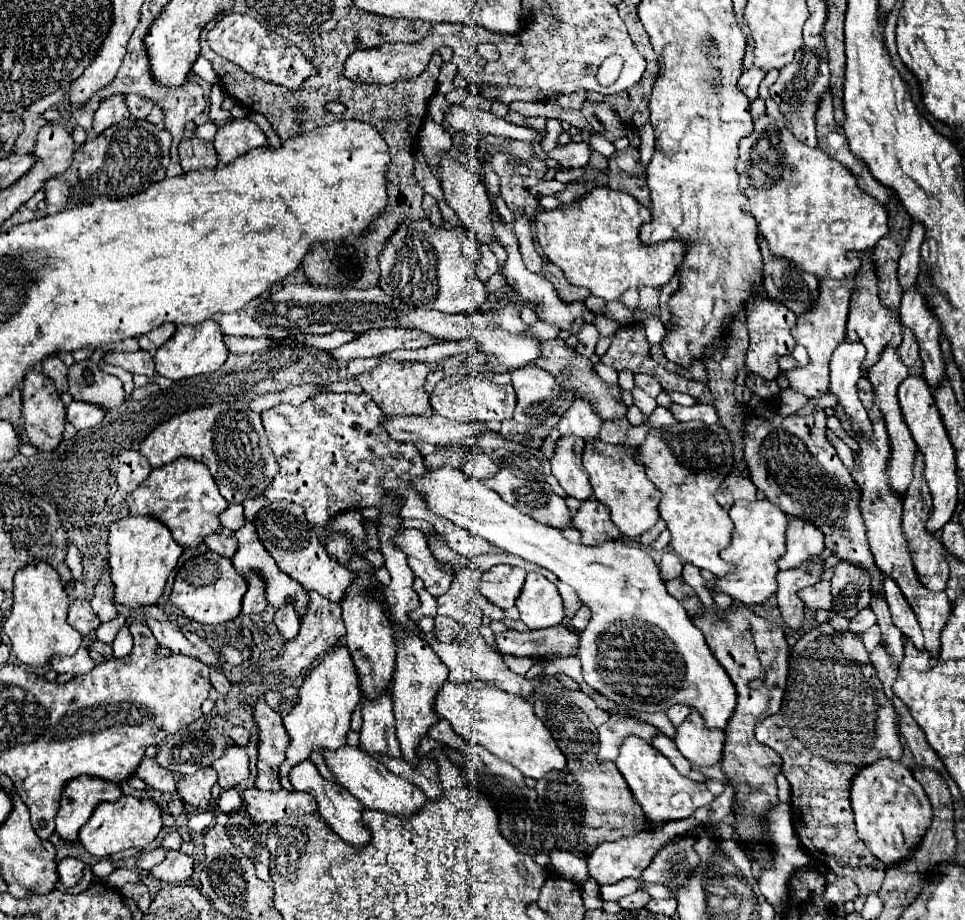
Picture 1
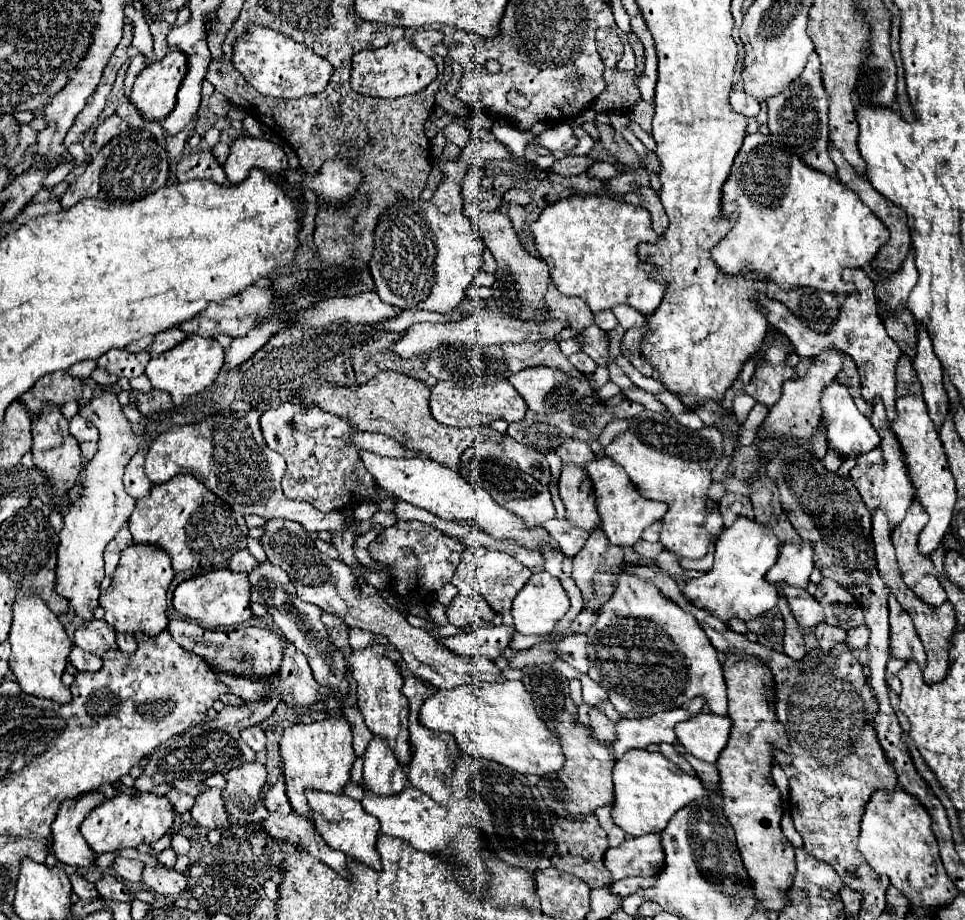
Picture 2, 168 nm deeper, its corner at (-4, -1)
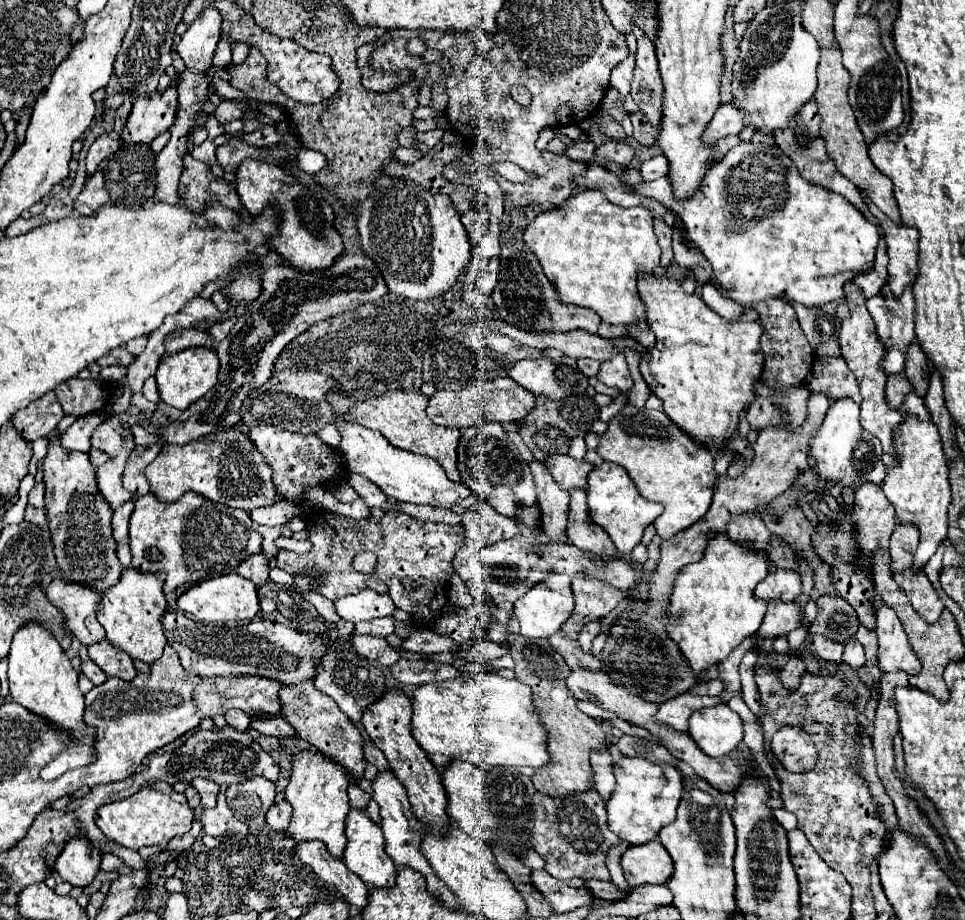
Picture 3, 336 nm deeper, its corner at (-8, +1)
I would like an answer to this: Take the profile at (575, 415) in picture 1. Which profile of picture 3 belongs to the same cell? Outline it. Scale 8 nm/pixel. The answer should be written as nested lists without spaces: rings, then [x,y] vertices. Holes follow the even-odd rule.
[[[554,455],[548,457],[544,461],[544,465],[548,467],[548,471],[552,471],[552,477],[556,479],[556,483],[560,483],[560,487],[564,487],[564,491],[572,491],[572,489],[586,489],[586,477],[588,473],[594,469],[594,465],[590,465],[588,461],[576,461],[568,455]]]

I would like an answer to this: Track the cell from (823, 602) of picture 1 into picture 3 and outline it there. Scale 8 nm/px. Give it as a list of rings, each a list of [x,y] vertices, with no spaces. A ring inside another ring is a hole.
[[[770,601],[764,621],[758,629],[758,635],[764,639],[786,637],[796,627],[800,627],[800,609],[796,607],[796,603]]]

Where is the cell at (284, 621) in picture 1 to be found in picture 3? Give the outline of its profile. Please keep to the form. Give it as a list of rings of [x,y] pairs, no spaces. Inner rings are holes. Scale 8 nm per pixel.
[[[306,681],[300,685],[282,687],[280,699],[284,705],[286,721],[294,727],[300,739],[310,743],[314,751],[328,755],[334,763],[340,763],[348,771],[352,781],[360,781],[364,777],[364,769],[368,765],[368,761],[364,759],[364,751],[362,751],[364,739],[360,731],[348,721],[348,717],[340,711],[340,707],[336,707],[336,703],[328,695],[320,693],[312,681]]]

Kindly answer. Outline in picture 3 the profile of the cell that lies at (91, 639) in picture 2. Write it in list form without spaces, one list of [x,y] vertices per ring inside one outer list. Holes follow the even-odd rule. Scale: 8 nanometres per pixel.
[[[106,639],[88,647],[88,655],[108,677],[118,677],[124,681],[132,681],[136,677],[134,661]]]

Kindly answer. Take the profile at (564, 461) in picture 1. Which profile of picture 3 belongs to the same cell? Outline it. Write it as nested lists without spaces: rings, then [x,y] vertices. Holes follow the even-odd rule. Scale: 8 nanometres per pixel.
[[[574,489],[570,491],[570,513],[568,513],[568,539],[584,553],[592,553],[596,563],[604,563],[604,559],[612,559],[616,555],[616,547],[612,547],[612,539],[604,533],[592,519],[588,519],[586,507],[586,491]]]

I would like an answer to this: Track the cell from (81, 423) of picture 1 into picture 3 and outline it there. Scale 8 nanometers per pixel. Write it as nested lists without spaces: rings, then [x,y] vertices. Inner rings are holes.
[[[104,411],[100,413],[92,413],[92,415],[84,415],[80,419],[76,419],[66,433],[60,435],[60,443],[64,449],[68,451],[82,451],[88,453],[90,451],[90,435],[92,431],[106,419]]]

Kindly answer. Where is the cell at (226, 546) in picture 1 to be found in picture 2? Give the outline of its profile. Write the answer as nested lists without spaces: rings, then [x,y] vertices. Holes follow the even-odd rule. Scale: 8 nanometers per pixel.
[[[240,549],[240,551],[236,551],[236,553],[228,559],[228,567],[230,567],[232,571],[244,571],[244,573],[252,571],[252,567],[254,567],[256,563],[258,563],[258,561],[250,555],[248,549]]]

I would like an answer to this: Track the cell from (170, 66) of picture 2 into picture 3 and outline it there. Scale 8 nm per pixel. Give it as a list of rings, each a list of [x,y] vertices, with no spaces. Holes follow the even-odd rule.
[[[172,85],[164,93],[134,99],[132,113],[120,135],[122,143],[126,145],[152,143],[158,135],[166,133],[174,125],[176,109],[178,109],[176,85]]]

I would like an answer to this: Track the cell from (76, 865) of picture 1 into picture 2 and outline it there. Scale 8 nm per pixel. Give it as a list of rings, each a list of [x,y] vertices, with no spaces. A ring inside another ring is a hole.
[[[74,873],[74,875],[70,877],[70,881],[72,881],[72,891],[74,891],[80,899],[88,901],[88,899],[98,897],[96,885],[94,885],[94,883],[90,883],[90,881],[86,881],[82,873]]]

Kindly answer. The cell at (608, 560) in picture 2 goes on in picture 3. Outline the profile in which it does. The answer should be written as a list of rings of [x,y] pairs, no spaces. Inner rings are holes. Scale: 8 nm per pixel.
[[[572,579],[572,591],[576,605],[562,629],[570,641],[578,641],[578,633],[586,623],[600,621],[628,595],[598,579]]]

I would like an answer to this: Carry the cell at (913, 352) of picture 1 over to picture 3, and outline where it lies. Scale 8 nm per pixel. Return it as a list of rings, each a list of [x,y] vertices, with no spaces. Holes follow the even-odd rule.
[[[890,375],[886,379],[886,403],[892,409],[900,409],[904,397],[912,391],[912,385],[904,375]]]

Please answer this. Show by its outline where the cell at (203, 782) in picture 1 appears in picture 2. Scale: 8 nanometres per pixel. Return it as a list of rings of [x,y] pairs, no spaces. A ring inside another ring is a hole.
[[[210,787],[206,789],[206,793],[200,793],[200,797],[196,797],[196,803],[190,813],[200,827],[228,827],[228,813],[224,809],[224,799],[220,793],[220,789]]]

